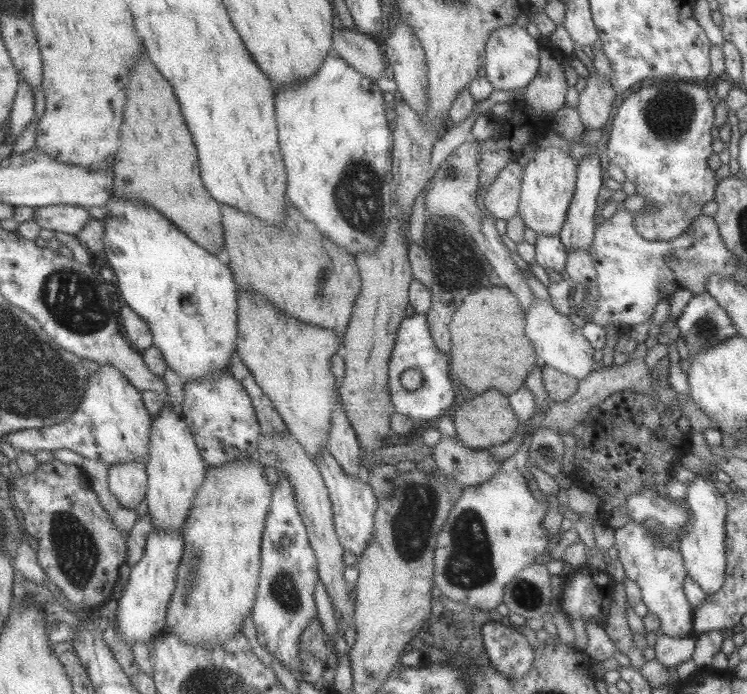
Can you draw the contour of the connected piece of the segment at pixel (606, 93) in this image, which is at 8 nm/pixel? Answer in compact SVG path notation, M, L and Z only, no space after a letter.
M593 71L586 76L583 91L578 94L576 110L584 128L601 129L609 120L615 92L603 75Z

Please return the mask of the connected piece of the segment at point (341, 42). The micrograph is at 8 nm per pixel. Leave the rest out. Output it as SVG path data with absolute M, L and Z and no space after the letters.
M343 28L333 29L331 47L333 54L373 81L387 69L386 62L381 61L379 44L370 36Z

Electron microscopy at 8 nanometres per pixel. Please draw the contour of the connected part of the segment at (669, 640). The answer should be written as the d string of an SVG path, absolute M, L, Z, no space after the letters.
M661 632L656 634L656 641L652 648L655 660L668 669L675 668L683 661L692 658L695 636L672 637Z

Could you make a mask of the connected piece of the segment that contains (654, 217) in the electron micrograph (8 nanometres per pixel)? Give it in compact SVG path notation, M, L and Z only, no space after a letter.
M666 79L630 93L617 108L617 114L611 120L606 155L609 162L616 164L626 180L635 186L635 192L645 200L644 206L655 208L639 210L633 217L636 232L645 240L671 240L679 236L699 215L703 204L714 200L715 171L709 169L705 161L712 153L710 130L714 126L714 105L705 88L695 82Z

